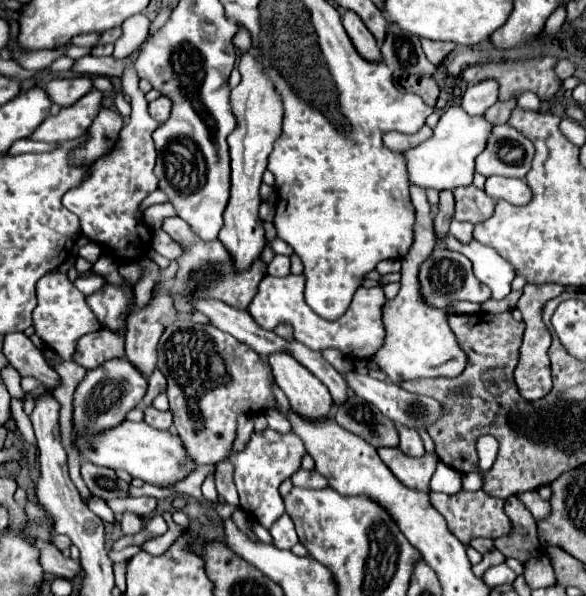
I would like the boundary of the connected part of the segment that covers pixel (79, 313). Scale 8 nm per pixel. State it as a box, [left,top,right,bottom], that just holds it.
[33,270,101,362]

